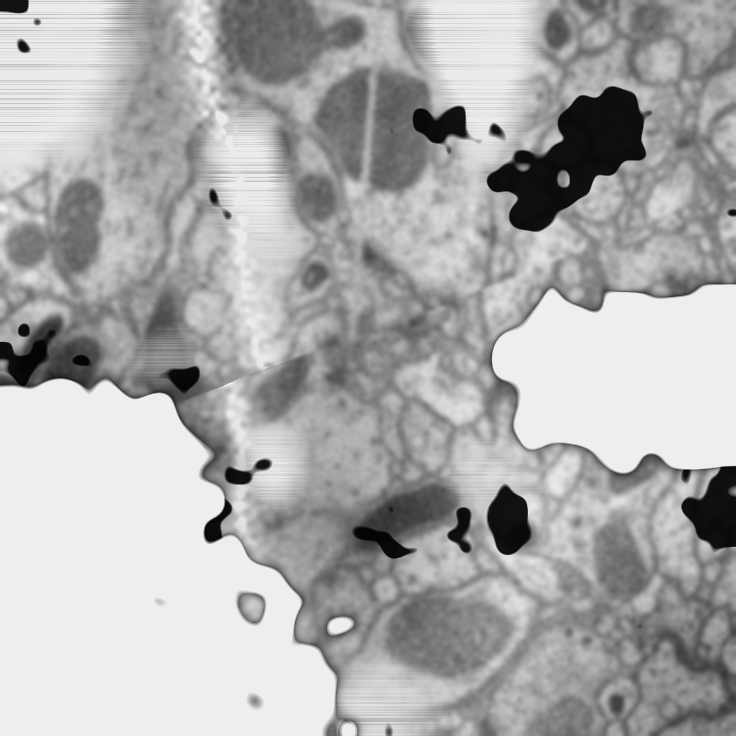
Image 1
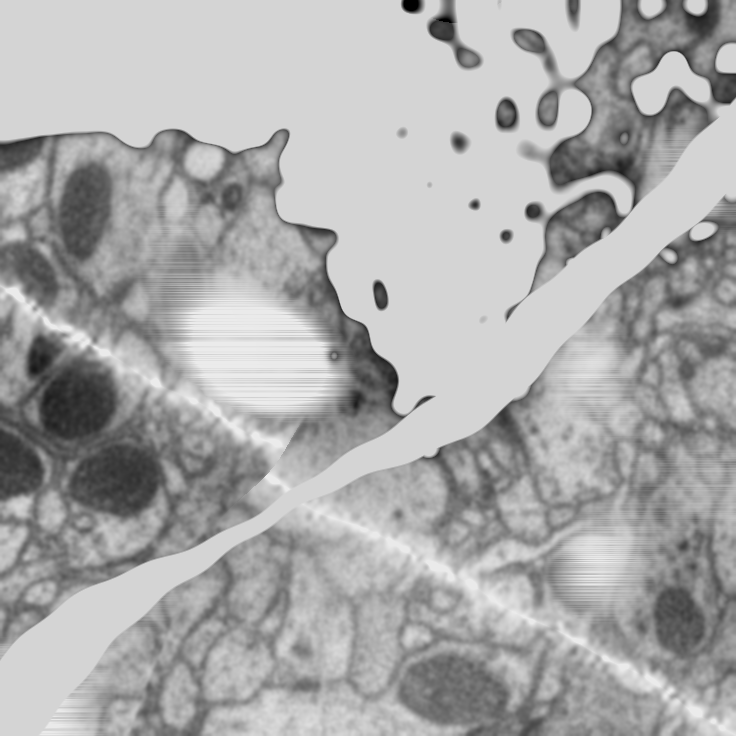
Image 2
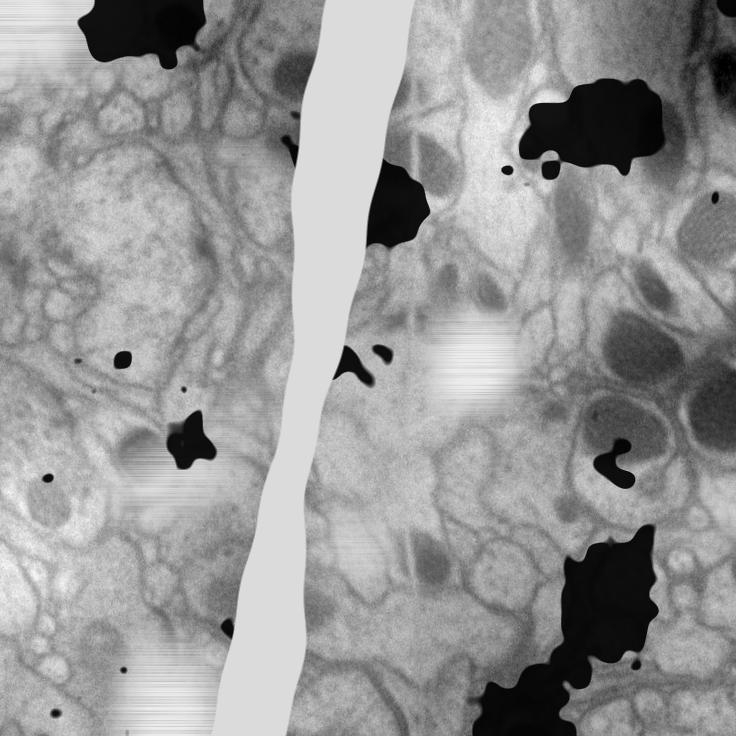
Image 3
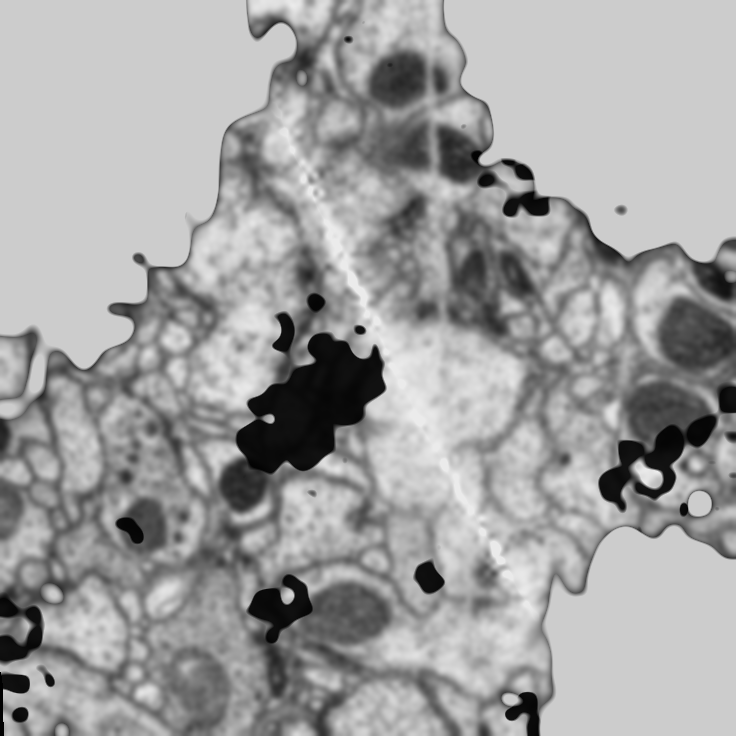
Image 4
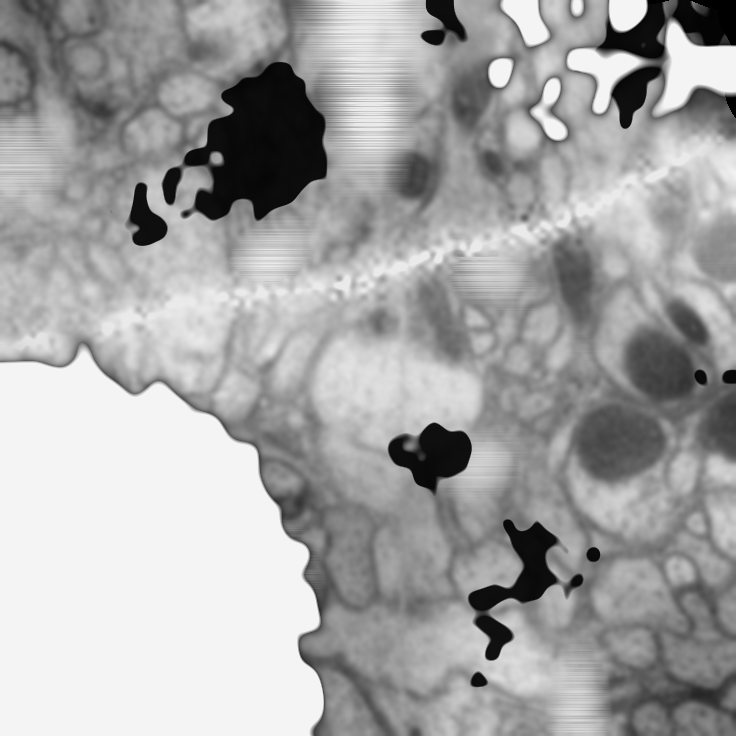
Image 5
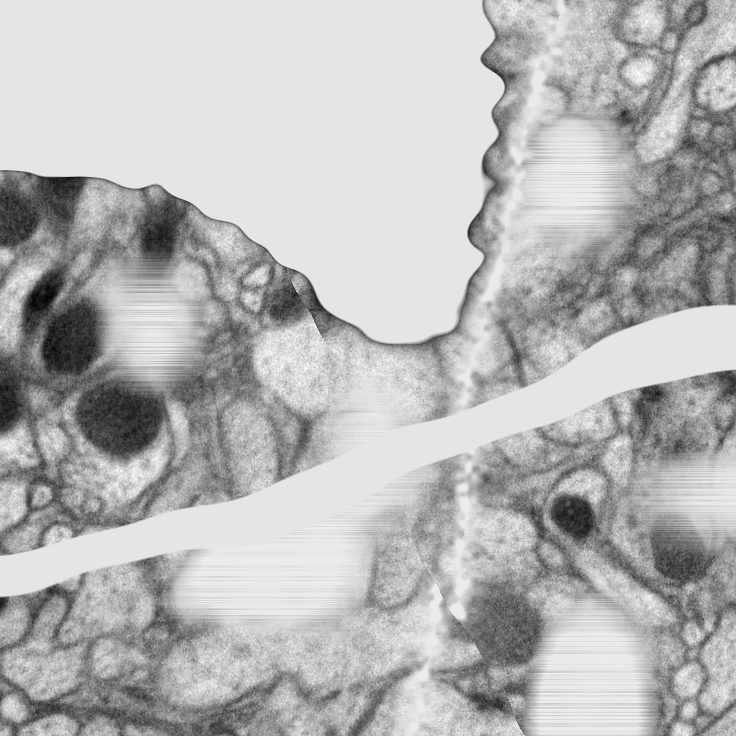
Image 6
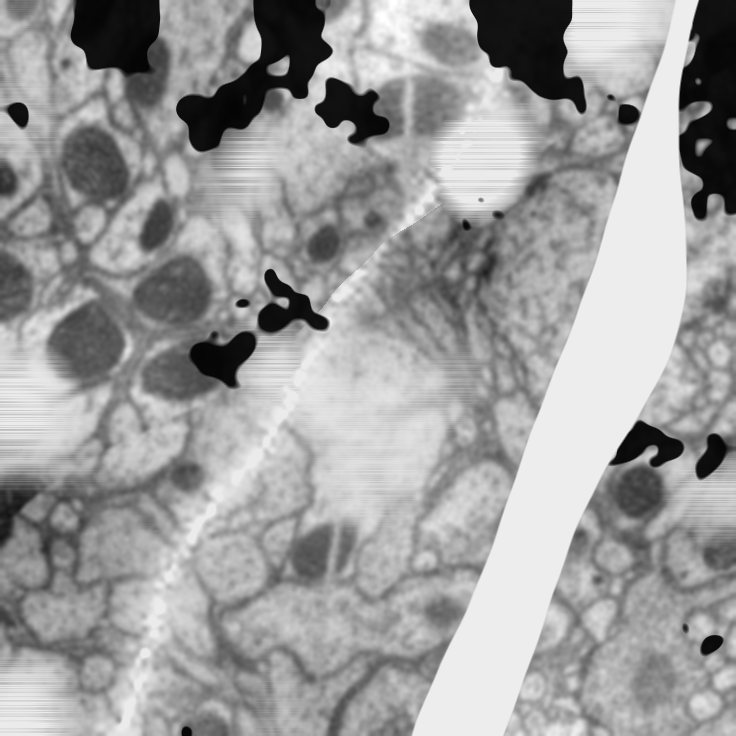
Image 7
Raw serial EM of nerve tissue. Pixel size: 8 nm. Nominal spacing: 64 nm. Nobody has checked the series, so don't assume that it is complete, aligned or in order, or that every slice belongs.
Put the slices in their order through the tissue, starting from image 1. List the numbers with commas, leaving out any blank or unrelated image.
1, 6, 5, 2, 4, 3, 7

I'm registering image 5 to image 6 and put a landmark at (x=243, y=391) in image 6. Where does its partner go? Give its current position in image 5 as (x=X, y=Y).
(x=490, y=433)

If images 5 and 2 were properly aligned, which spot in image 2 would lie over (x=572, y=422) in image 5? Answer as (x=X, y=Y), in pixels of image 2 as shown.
(x=163, y=464)

